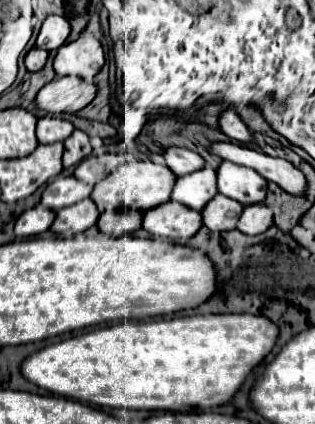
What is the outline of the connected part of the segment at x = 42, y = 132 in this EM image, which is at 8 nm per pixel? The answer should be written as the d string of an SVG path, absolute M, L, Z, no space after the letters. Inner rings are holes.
M44 116L38 120L36 136L40 144L52 144L52 142L62 142L74 132L74 126L58 116Z

